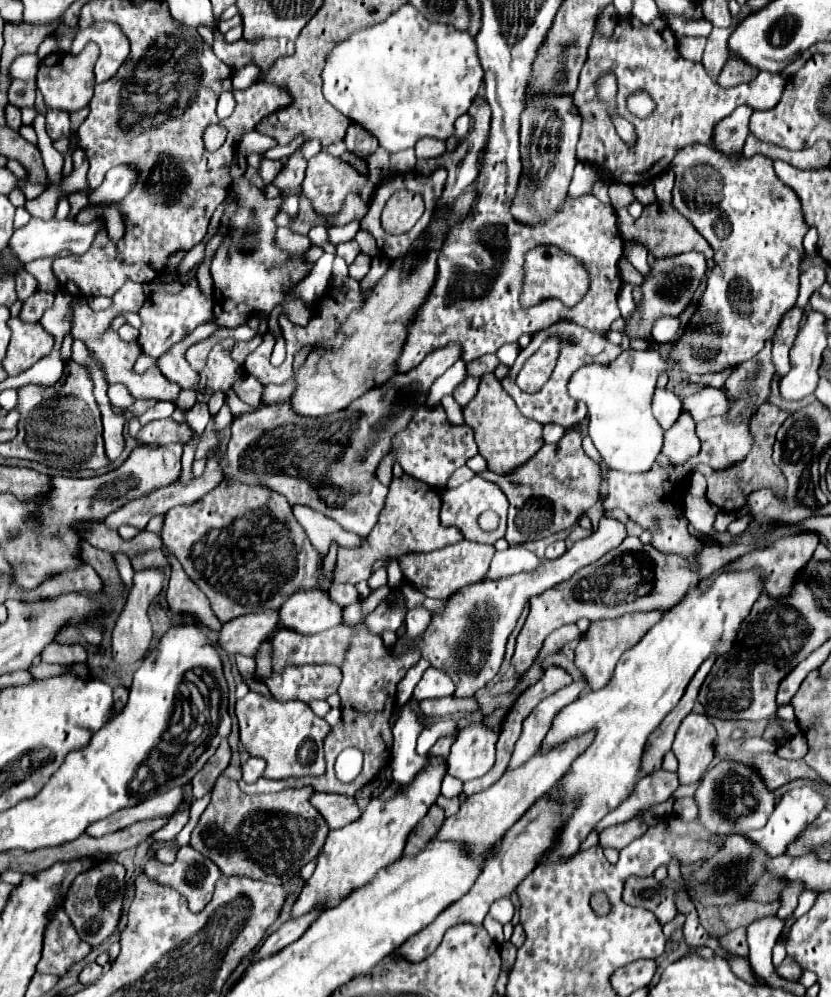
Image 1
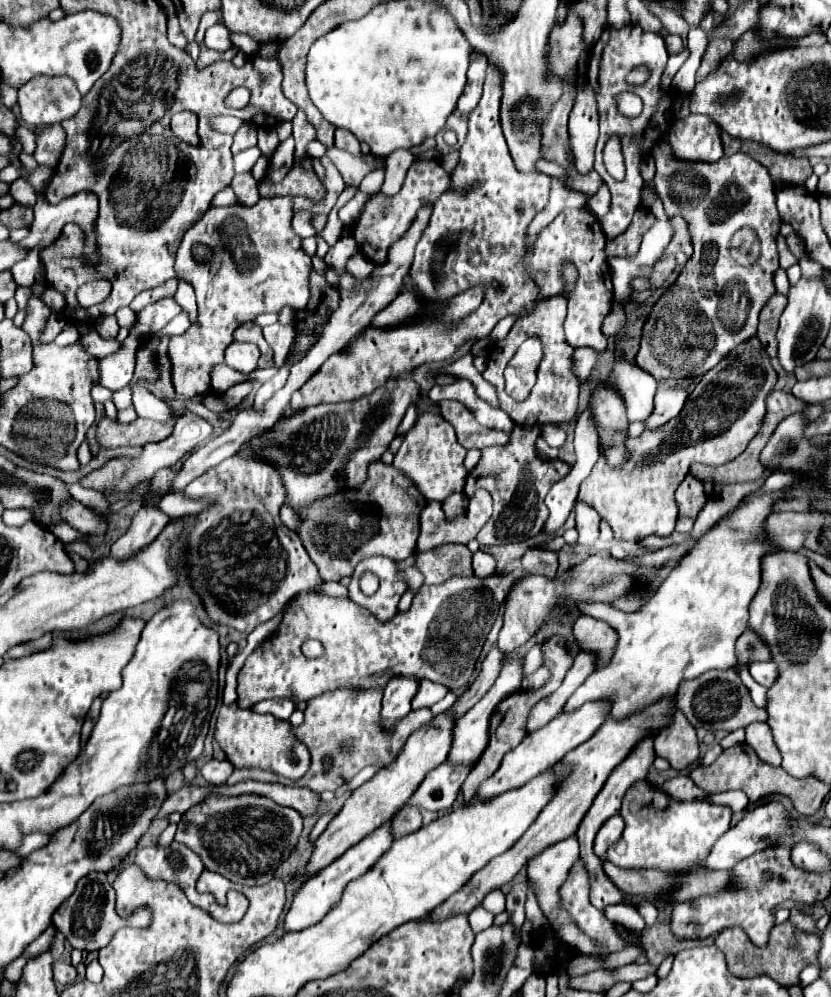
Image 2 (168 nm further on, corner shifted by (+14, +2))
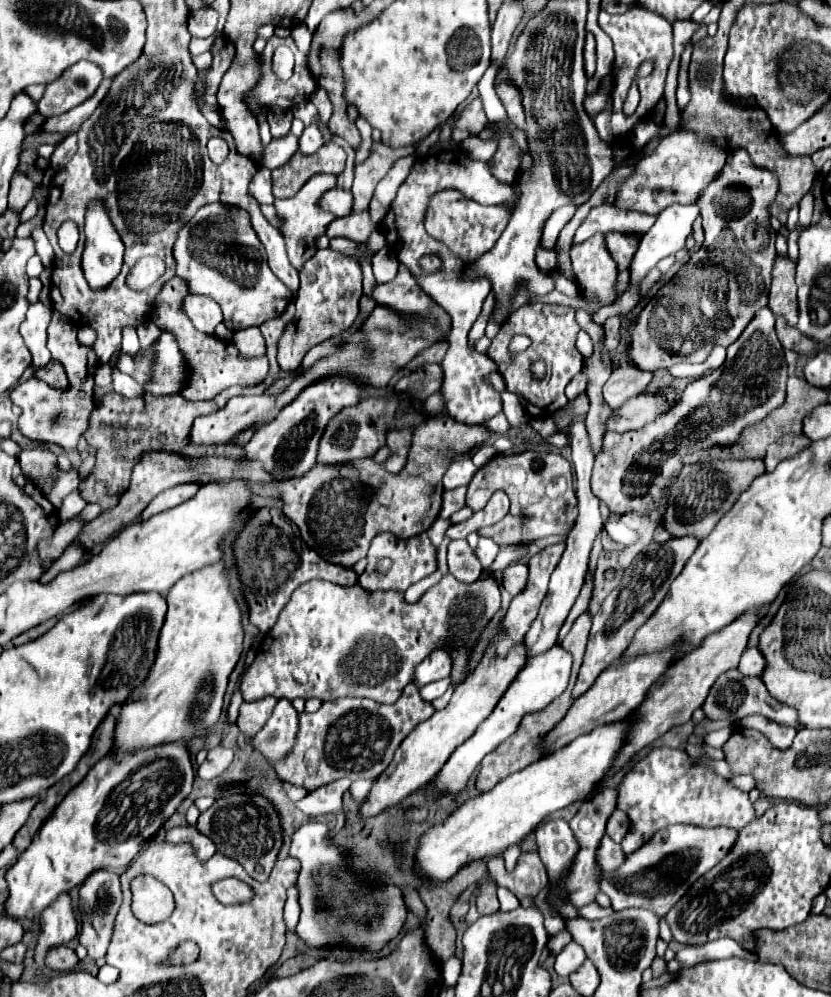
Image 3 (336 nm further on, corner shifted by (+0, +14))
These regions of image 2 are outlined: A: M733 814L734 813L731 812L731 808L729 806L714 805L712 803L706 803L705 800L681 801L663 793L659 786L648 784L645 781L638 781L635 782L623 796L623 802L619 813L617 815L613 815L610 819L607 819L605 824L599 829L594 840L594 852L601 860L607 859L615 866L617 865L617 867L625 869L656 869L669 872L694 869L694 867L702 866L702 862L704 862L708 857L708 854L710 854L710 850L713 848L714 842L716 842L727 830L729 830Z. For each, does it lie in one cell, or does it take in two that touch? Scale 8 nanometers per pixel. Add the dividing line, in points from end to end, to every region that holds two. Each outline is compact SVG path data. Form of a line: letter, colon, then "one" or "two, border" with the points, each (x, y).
A: two, border (618, 814), (624, 820), (624, 829), (616, 842), (606, 851), (605, 858)

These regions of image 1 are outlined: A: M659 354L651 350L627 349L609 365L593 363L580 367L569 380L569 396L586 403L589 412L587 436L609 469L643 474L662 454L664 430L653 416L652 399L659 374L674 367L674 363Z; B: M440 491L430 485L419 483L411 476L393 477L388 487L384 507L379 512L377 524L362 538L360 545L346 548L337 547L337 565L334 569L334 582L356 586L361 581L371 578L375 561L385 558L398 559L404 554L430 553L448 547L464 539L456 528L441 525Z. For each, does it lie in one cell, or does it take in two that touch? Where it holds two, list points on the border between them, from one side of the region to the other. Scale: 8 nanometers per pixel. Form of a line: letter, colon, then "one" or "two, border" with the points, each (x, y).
A: one
B: one

